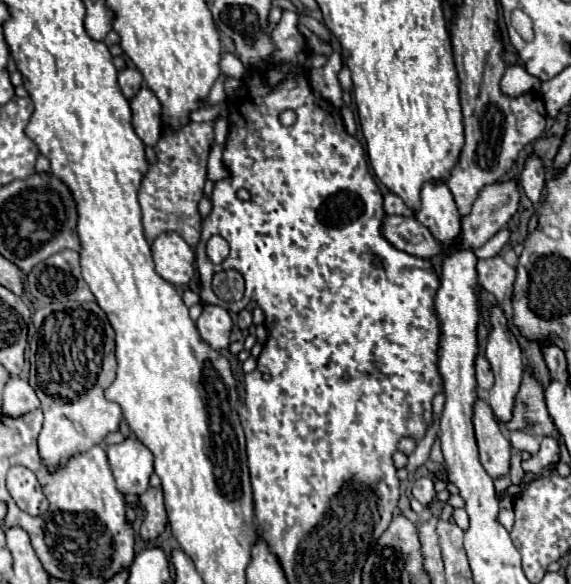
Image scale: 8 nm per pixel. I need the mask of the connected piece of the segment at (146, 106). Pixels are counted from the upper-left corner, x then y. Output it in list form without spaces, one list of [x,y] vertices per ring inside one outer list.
[[[142,87],[130,99],[130,109],[132,109],[134,131],[148,147],[154,147],[160,139],[160,103],[158,99],[152,95],[152,91]]]

